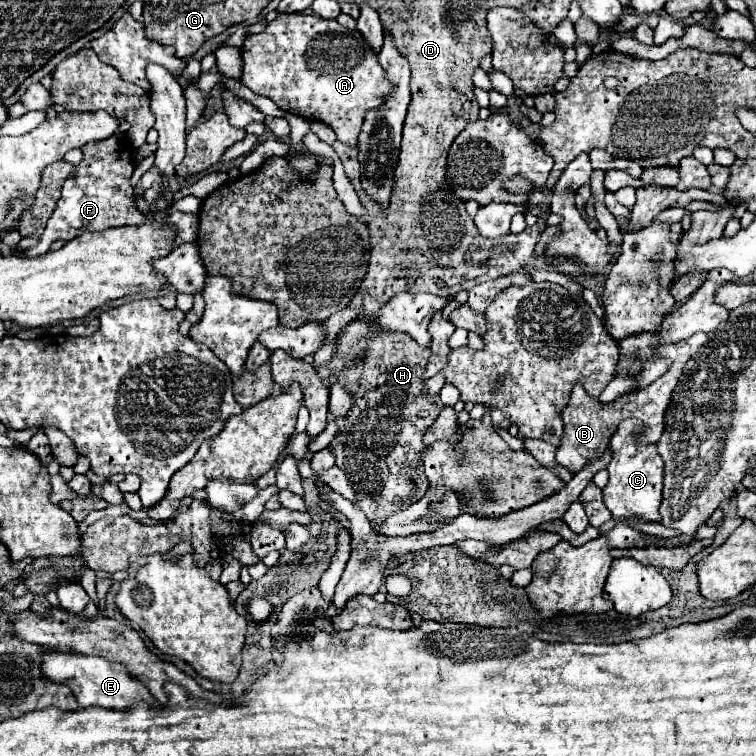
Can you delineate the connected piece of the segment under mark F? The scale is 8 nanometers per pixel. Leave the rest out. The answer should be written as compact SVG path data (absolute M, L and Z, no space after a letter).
M117 129L115 137L83 145L83 159L75 167L75 177L63 183L61 199L45 227L45 235L41 235L39 243L27 251L29 257L47 253L49 245L57 239L71 241L85 231L105 231L111 227L123 227L127 223L141 225L145 221L145 215L135 207L133 201L131 175L135 171L135 163L131 159L131 153L127 153L131 151L131 143L123 137L117 137L119 133L121 129Z

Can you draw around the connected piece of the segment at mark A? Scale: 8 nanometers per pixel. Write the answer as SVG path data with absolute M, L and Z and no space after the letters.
M305 13L279 15L265 27L263 33L249 35L241 53L243 53L243 75L241 75L243 85L247 85L257 95L269 97L281 111L289 111L303 119L321 121L329 125L337 133L337 139L351 147L357 145L365 113L385 103L385 95L391 89L391 85L385 81L377 55L365 43L361 33L345 31L335 19L323 19Z

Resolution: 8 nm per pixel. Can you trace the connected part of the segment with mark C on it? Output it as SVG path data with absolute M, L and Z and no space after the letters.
M625 419L617 433L611 437L611 463L607 465L609 483L603 487L603 501L613 517L637 517L641 521L657 521L663 487L663 459L657 453L657 445L641 447L637 437L643 429L639 419Z

